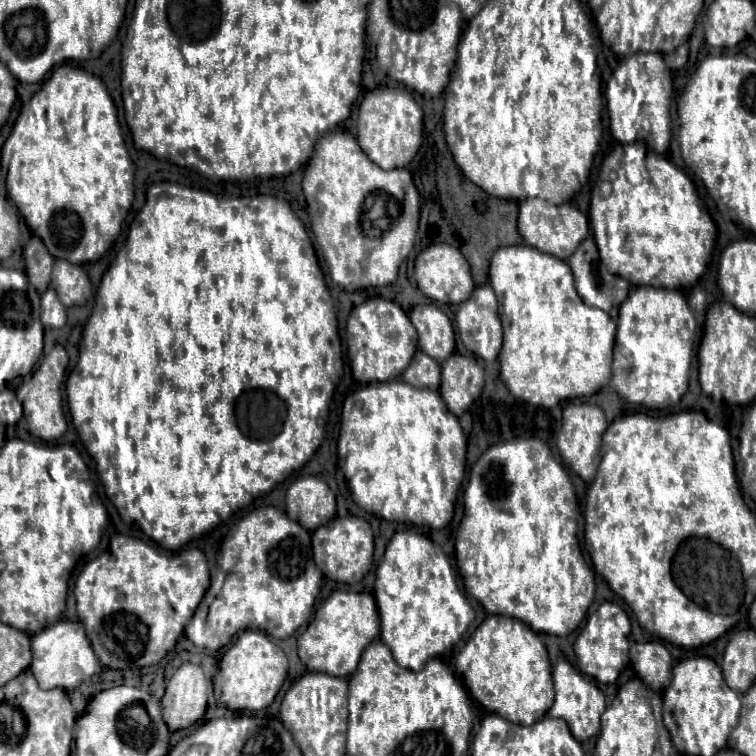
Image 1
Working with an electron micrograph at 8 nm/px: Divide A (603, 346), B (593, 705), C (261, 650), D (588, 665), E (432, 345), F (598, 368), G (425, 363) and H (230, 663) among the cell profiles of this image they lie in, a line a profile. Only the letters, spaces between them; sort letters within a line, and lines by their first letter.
A F
B
C H
D
E
G

